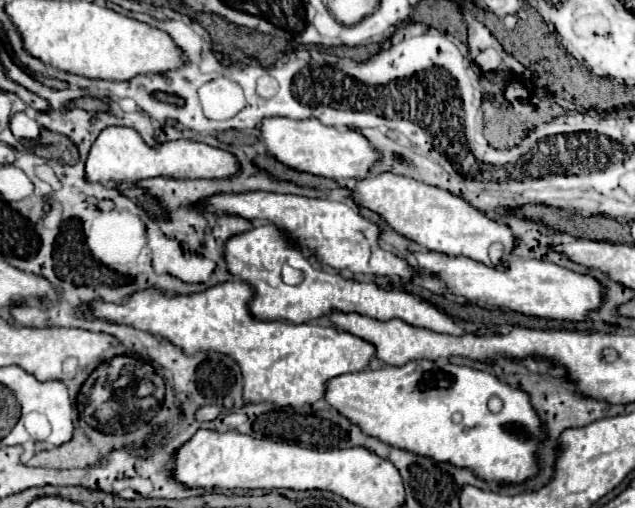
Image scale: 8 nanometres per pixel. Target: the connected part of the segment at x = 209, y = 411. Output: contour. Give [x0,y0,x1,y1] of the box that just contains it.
[197,405,227,421]

